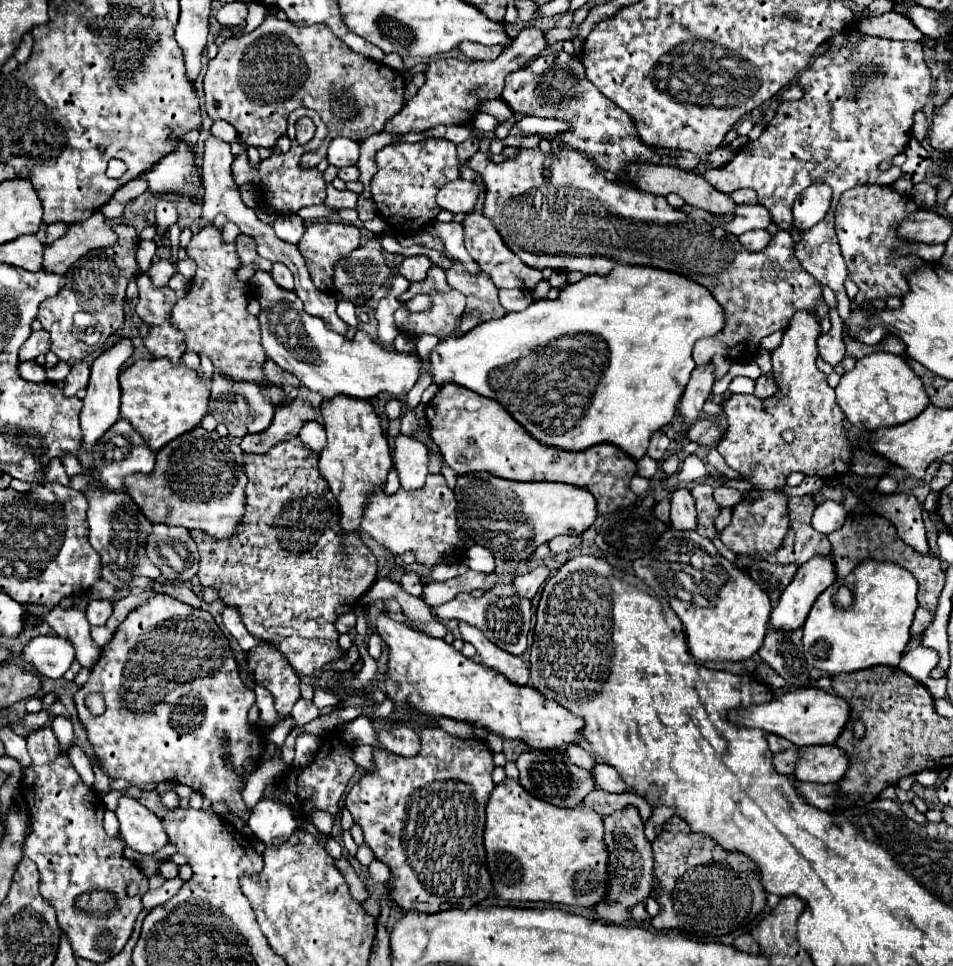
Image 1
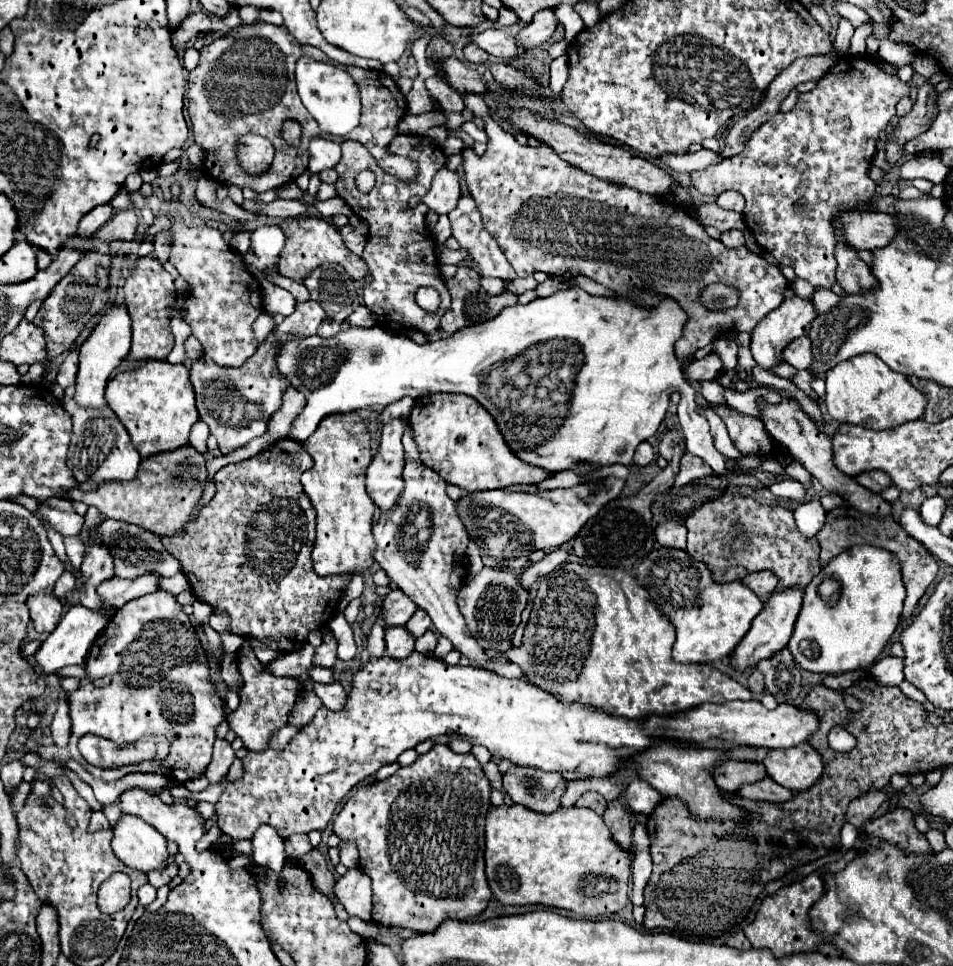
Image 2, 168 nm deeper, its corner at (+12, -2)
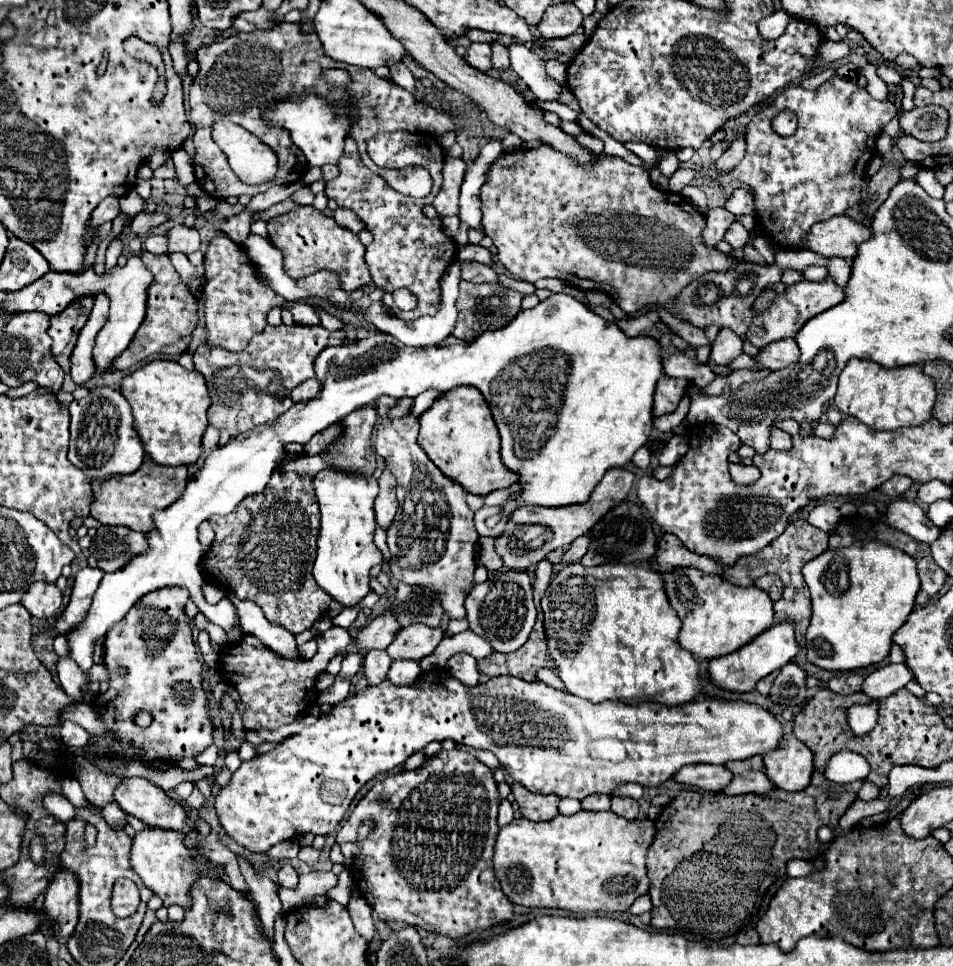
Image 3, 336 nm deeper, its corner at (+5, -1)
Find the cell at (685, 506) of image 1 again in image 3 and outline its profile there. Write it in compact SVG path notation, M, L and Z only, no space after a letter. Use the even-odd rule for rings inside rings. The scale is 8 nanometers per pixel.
M664 533L664 537L658 543L656 553L660 571L670 571L674 567L696 567L704 573L718 573L720 567L708 559L706 555L696 555L694 551L688 551L688 547L680 545L680 541L674 539L674 535Z

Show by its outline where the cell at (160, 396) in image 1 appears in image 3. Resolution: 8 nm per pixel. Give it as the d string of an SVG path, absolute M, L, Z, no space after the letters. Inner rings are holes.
M154 359L126 375L120 383L120 391L132 407L134 429L154 463L194 465L198 461L202 453L202 435L208 427L206 411L210 407L206 381L198 371L188 371L176 361Z

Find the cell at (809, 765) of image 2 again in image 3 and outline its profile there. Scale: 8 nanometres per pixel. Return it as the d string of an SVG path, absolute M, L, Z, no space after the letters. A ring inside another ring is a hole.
M792 733L784 737L780 749L764 755L764 773L784 791L802 791L812 777L812 751Z

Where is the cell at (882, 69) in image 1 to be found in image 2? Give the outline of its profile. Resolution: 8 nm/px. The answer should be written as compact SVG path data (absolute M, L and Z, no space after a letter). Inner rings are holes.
M869 58L839 60L819 80L817 88L799 94L797 104L789 112L777 112L771 120L759 126L749 138L745 150L729 160L691 172L693 186L703 195L715 195L737 190L745 196L745 224L753 232L759 246L773 254L781 264L791 266L795 274L813 286L831 288L835 282L835 236L831 220L841 210L867 202L875 194L875 182L869 178L869 166L875 154L879 132L883 132L895 116L895 104L911 92L911 86L897 76L889 76Z

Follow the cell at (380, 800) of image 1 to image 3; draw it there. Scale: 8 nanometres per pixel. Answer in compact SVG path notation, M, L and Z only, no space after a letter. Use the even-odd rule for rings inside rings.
M462 749L440 751L414 771L400 771L378 781L354 807L336 835L336 843L358 841L358 829L366 821L372 821L372 831L362 841L360 855L352 863L352 879L372 911L386 923L404 921L432 933L460 939L474 929L486 929L510 921L514 913L492 867L494 843L500 831L496 823L498 805L498 785L484 763Z

